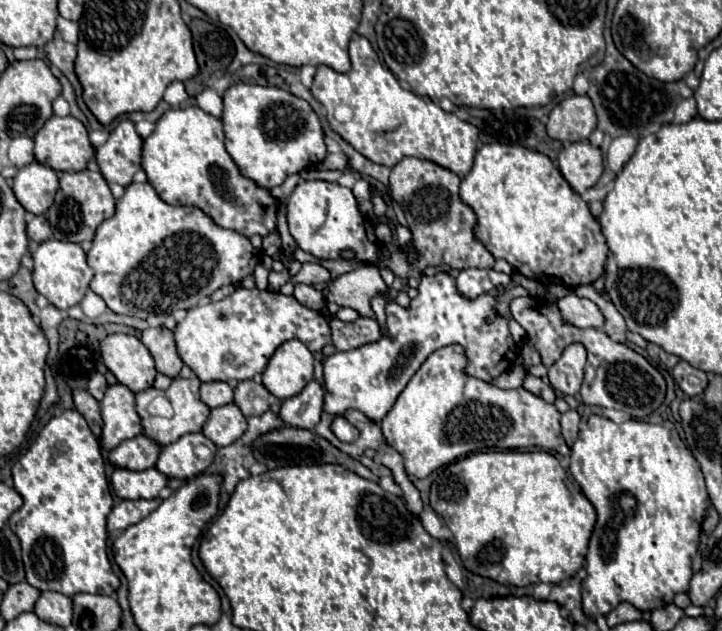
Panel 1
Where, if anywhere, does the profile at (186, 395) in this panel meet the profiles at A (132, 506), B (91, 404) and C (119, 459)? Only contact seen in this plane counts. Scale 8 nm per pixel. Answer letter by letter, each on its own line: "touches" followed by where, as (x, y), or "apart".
A: apart
B: apart
C: touches (153, 439)

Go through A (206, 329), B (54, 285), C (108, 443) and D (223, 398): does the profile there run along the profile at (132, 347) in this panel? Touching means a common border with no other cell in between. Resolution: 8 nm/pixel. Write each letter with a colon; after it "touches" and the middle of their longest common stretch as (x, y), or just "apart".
A: apart
B: apart
C: touches (127, 387)
D: apart

